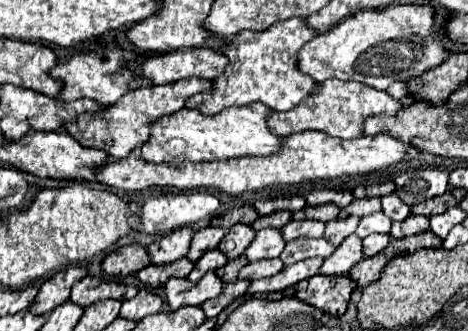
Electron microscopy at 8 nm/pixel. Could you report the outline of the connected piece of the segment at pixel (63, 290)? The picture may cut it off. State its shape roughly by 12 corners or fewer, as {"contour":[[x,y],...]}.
{"contour":[[67,267],[39,287],[29,309],[35,315],[53,311],[69,299],[73,283],[87,271]]}

